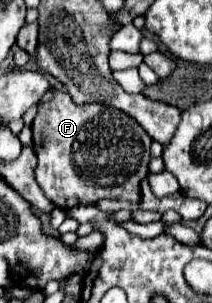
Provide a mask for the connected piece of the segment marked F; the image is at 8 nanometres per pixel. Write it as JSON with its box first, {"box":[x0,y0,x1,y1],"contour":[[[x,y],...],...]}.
{"box":[30,90,152,210],"contour":[[[56,90],[52,100],[38,104],[30,128],[38,154],[36,180],[54,206],[70,210],[102,198],[140,200],[140,180],[148,176],[152,138],[128,114],[102,104],[76,106],[66,92]]]}

